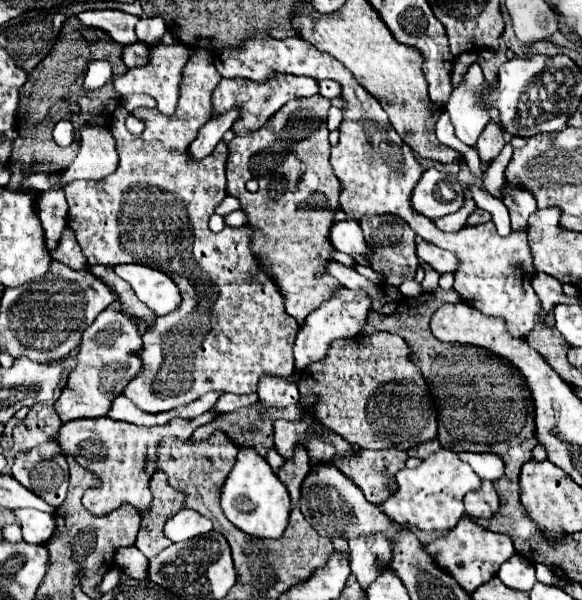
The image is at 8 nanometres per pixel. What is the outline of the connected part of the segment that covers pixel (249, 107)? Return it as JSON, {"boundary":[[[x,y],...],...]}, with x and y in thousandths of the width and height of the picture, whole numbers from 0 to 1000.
{"boundary":[[[474,125],[474,132],[464,132],[460,138],[433,138],[430,132],[381,132],[364,155],[364,178],[368,178],[368,192],[381,192],[392,188],[395,182],[409,182],[412,192],[402,202],[399,218],[402,225],[426,225],[433,218],[443,218],[498,165],[536,162],[543,155],[546,155],[546,138],[529,128]]]}

